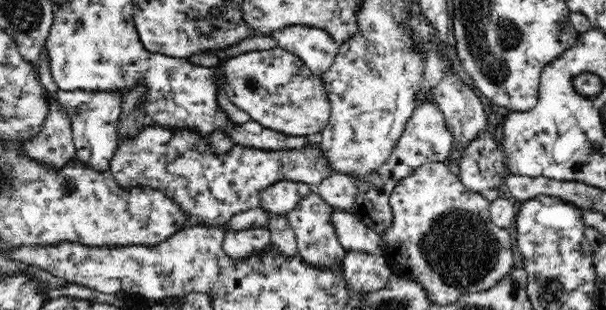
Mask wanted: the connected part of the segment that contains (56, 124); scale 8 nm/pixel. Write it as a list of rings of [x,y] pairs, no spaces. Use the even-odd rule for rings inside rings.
[[[52,101],[49,113],[39,133],[23,142],[25,156],[46,164],[49,168],[61,170],[76,154],[71,129],[71,118],[67,110]]]

